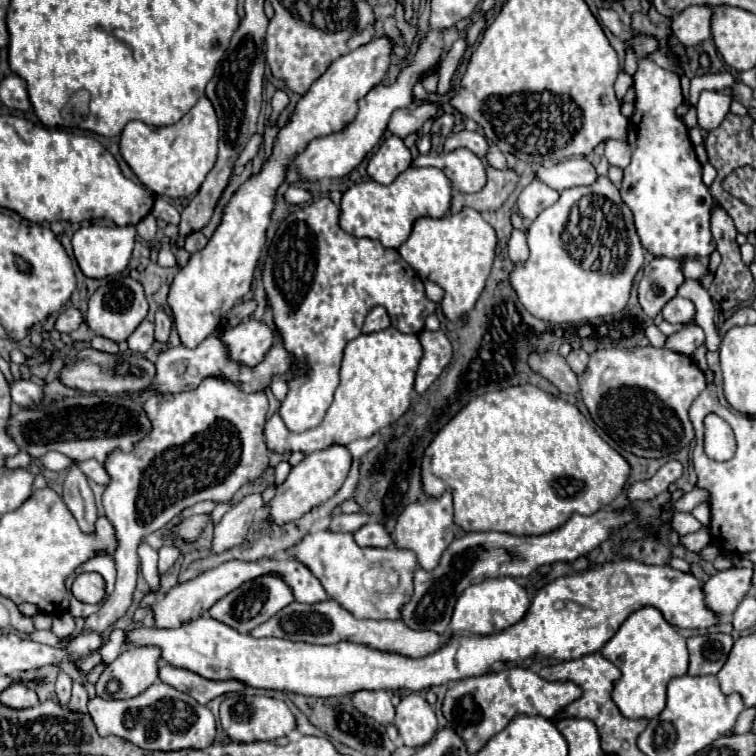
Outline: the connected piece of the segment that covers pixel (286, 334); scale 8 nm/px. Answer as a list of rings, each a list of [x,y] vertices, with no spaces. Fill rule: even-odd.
[[[318,199],[298,211],[292,211],[278,227],[272,245],[268,247],[268,257],[264,261],[262,273],[264,289],[274,311],[274,323],[282,335],[284,347],[300,361],[306,363],[306,375],[298,375],[288,383],[288,395],[282,401],[280,417],[284,425],[302,433],[306,429],[318,427],[332,405],[334,391],[338,387],[338,371],[344,357],[344,347],[356,339],[362,331],[364,317],[376,305],[388,309],[392,325],[400,333],[418,335],[424,329],[424,319],[436,311],[436,303],[426,299],[424,285],[416,271],[400,257],[396,249],[384,249],[378,241],[358,239],[340,227],[340,207],[332,199]]]

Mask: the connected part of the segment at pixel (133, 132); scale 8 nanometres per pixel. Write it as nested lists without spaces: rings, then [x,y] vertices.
[[[206,95],[200,97],[200,101],[172,127],[150,127],[142,121],[130,121],[120,135],[120,153],[132,167],[132,171],[138,175],[138,179],[156,195],[166,195],[172,199],[194,195],[198,187],[204,183],[206,175],[214,169],[218,155],[218,119],[210,99]]]

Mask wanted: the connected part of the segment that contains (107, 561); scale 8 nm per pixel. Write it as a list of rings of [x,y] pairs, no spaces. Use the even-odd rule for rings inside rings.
[[[98,551],[86,563],[76,567],[72,575],[78,575],[82,571],[96,571],[96,573],[100,573],[104,577],[104,581],[106,581],[106,597],[108,597],[108,593],[112,593],[114,581],[116,581],[116,567],[114,567],[114,559],[106,551]]]

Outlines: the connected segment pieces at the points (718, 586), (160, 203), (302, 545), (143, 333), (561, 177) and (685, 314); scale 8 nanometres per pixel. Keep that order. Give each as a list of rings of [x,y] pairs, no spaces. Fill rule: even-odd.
[[[742,567],[718,571],[704,583],[706,605],[722,619],[730,617],[738,609],[740,601],[748,595],[752,587],[752,575],[752,569]]]
[[[162,197],[156,198],[151,213],[154,217],[163,219],[168,224],[179,225],[180,223],[180,213],[178,210],[163,200]]]
[[[334,531],[310,533],[294,547],[294,551],[296,559],[320,579],[328,597],[356,619],[402,619],[402,607],[414,593],[414,571],[418,569],[414,551],[396,547],[360,547],[354,541],[354,533]],[[382,581],[386,581],[386,589],[380,589]]]
[[[144,319],[136,331],[128,337],[128,347],[134,353],[146,353],[154,343],[154,323],[150,323],[148,319]]]
[[[564,159],[560,163],[540,167],[536,171],[536,177],[556,191],[564,191],[578,185],[594,185],[598,179],[594,165],[586,159]]]
[[[674,297],[672,301],[668,301],[668,305],[664,305],[662,309],[662,317],[672,323],[672,325],[678,325],[678,323],[690,323],[694,317],[696,317],[696,307],[690,299],[684,299],[684,297]]]

